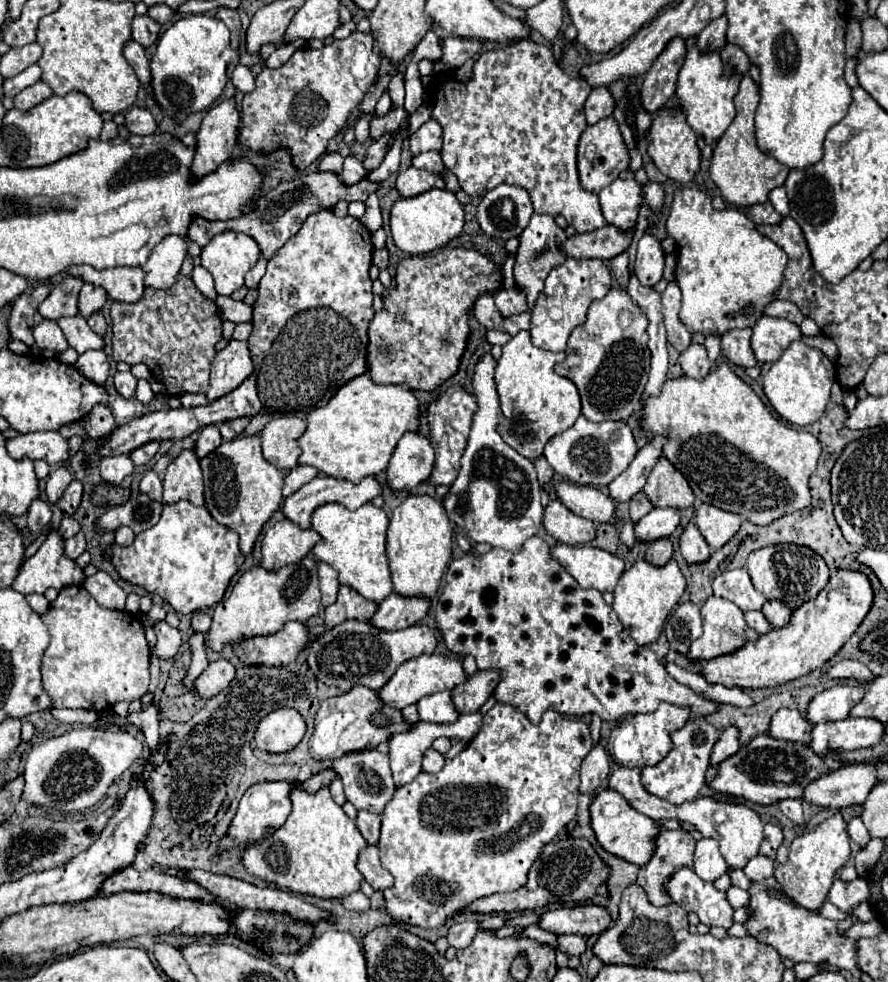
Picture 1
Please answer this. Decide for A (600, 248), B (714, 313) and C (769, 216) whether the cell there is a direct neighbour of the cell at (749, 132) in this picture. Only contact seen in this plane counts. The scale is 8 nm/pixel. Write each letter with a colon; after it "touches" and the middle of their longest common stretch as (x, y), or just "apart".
A: apart
B: touches (737, 207)
C: touches (757, 203)

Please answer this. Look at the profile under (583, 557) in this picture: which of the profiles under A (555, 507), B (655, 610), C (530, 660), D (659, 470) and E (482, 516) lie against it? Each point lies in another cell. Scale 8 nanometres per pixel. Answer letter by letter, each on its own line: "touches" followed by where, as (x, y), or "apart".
A: touches (570, 544)
B: touches (618, 580)
C: touches (570, 574)
D: apart
E: apart

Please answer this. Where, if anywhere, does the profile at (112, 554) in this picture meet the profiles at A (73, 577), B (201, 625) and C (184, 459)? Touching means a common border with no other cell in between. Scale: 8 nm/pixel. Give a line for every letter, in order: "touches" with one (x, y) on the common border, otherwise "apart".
A: apart
B: touches (196, 612)
C: touches (185, 500)

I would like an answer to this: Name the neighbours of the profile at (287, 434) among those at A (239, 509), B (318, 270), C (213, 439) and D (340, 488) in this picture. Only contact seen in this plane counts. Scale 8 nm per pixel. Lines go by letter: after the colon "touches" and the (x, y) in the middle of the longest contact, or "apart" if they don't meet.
A: touches (268, 460)
B: touches (286, 415)
C: apart
D: apart

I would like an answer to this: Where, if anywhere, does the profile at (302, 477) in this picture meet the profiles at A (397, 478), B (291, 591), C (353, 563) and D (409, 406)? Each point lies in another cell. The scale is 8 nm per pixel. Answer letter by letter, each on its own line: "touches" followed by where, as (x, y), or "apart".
A: apart
B: apart
C: apart
D: touches (311, 466)

